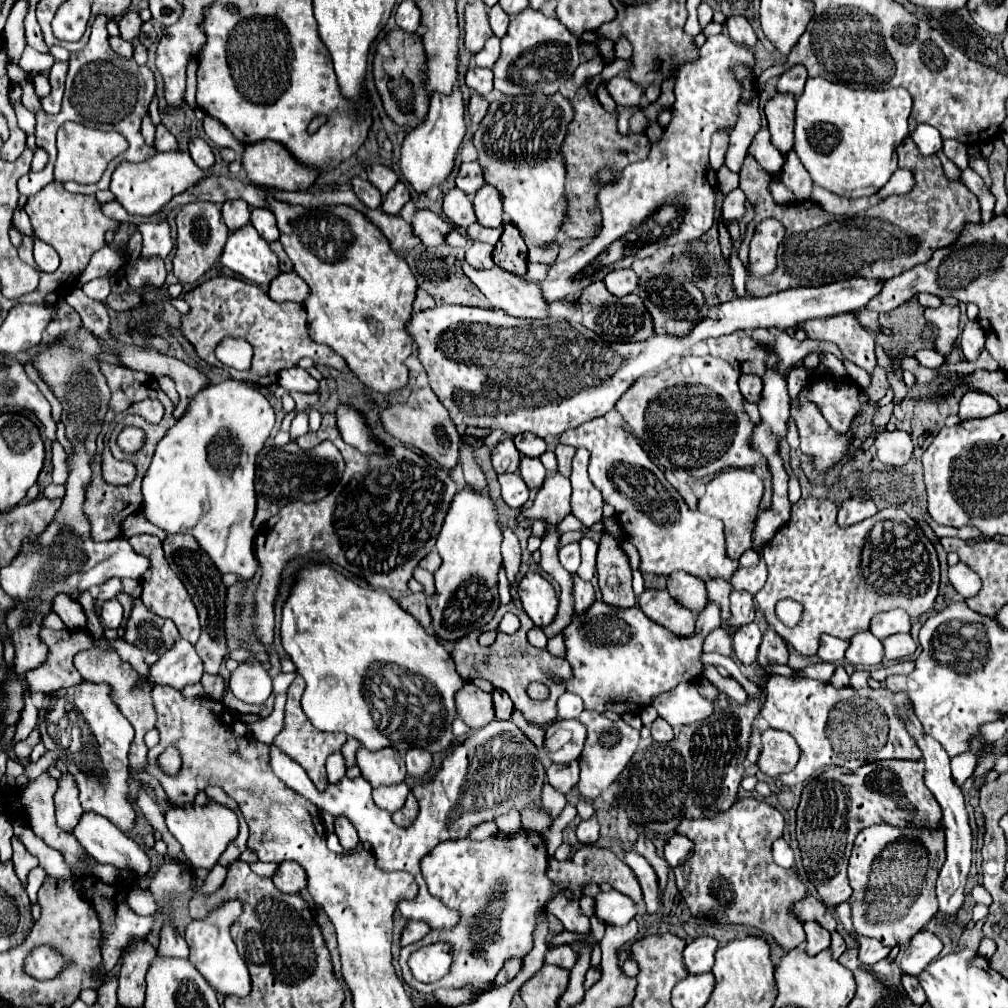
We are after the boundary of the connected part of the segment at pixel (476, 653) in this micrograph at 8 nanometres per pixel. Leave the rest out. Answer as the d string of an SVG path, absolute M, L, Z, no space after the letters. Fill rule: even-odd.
M514 602L506 604L506 606L500 606L500 610L496 612L494 620L488 622L484 628L478 628L462 638L458 638L454 642L454 650L452 650L452 658L456 662L456 668L458 668L458 674L462 676L464 682L472 682L474 678L484 678L488 682L492 682L492 678L496 676L496 688L502 688L510 694L516 710L520 710L524 714L524 718L530 722L530 724L536 724L536 726L548 726L552 724L556 718L558 718L558 712L556 712L556 700L566 692L566 686L564 682L560 684L554 684L546 678L546 672L554 672L558 676L562 676L562 680L570 680L572 678L572 666L566 658L558 658L558 656L552 656L546 648L540 650L540 648L534 648L528 644L526 640L526 632L532 628L534 624L530 622L530 618L526 616L524 610L516 608ZM506 612L514 612L520 622L522 622L522 628L516 632L516 634L504 634L504 632L498 632L496 636L496 642L490 646L490 648L482 648L478 644L478 634L484 632L484 630L498 630L498 624L502 620L502 616ZM532 682L542 682L548 686L550 690L550 696L546 700L532 700L526 692L528 684Z

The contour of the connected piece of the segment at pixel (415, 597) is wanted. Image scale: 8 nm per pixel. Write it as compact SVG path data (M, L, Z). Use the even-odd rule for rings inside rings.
M422 592L404 596L398 600L398 604L402 610L412 614L424 628L428 628L432 624L432 616L428 616L428 598Z

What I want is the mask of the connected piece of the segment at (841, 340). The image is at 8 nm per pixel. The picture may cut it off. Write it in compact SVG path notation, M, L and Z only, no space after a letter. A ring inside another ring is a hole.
M840 314L834 318L810 320L806 322L806 334L812 340L834 342L848 360L852 360L866 372L872 372L872 368L876 366L874 340L858 324L854 314Z

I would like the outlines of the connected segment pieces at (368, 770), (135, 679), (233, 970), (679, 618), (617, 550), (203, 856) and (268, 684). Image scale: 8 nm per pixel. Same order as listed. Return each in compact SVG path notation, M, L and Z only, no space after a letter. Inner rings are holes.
M364 746L358 750L358 768L362 776L372 784L372 788L398 784L406 778L404 756L394 748L382 748L376 752L366 750Z
M88 648L88 650L82 650L76 654L74 664L76 664L76 670L82 674L84 680L106 682L112 686L112 696L114 696L118 708L122 710L122 714L130 720L130 724L136 730L134 742L130 746L130 766L134 766L136 770L142 770L142 766L146 766L146 752L148 752L148 746L144 742L144 734L148 730L152 730L154 722L156 722L156 710L154 710L154 702L152 702L152 686L148 684L148 680L142 674L138 674L116 652Z
M238 900L224 902L218 910L214 910L206 920L194 920L188 924L184 938L188 948L190 948L189 960L196 966L196 970L206 978L206 982L218 992L218 994L234 994L234 996L248 996L252 986L250 986L250 976L246 962L240 958L236 944L230 938L230 926L236 920L236 916L242 912L242 906Z
M644 590L638 598L638 606L652 622L668 628L676 636L694 634L696 616L678 604L666 590Z
M604 530L598 548L600 592L606 604L614 608L632 608L636 596L632 590L632 568L618 538Z
M212 800L206 808L166 808L164 818L170 834L182 844L182 852L186 860L192 864L192 868L212 870L218 864L220 854L238 834L236 814Z
M248 660L232 672L228 682L232 694L248 704L264 704L272 694L272 678L258 660Z

